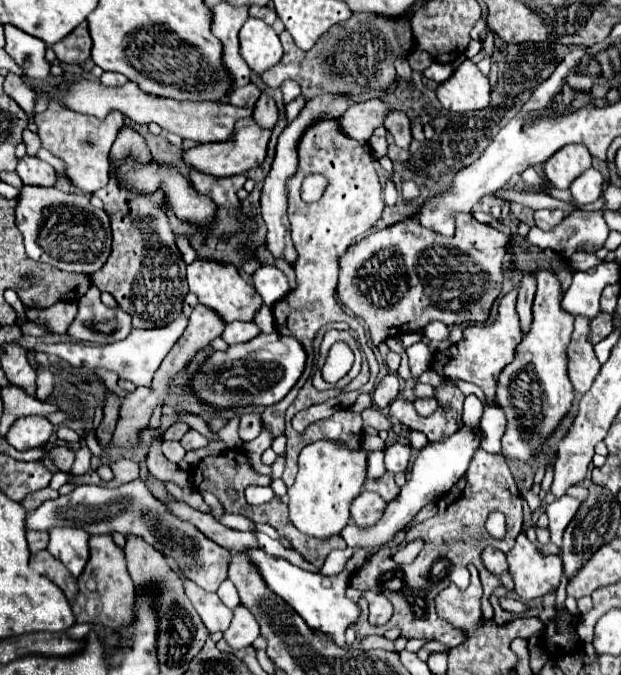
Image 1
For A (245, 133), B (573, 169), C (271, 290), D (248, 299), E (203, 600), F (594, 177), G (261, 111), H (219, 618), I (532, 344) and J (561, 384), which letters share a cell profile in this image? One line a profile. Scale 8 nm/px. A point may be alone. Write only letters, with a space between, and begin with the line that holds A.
A
B
C
D
E H
F
G
I J

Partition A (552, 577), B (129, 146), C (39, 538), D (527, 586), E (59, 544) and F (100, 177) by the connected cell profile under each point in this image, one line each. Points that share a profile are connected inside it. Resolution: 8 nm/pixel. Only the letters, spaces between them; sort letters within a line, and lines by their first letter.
A D
B
C
E
F

